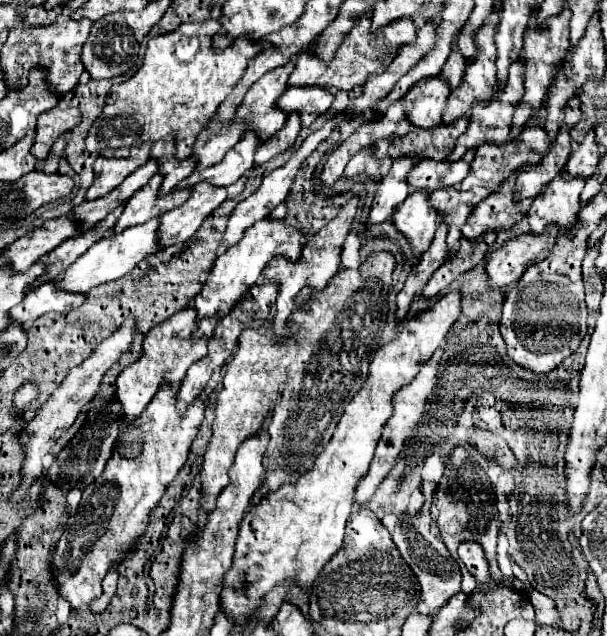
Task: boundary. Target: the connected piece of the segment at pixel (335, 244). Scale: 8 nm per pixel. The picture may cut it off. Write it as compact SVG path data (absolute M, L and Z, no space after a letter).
M351 196L351 200L339 210L339 214L327 224L323 226L317 234L309 236L309 240L305 242L305 248L301 252L301 258L297 262L289 262L289 258L273 258L265 272L263 272L263 278L265 280L275 280L279 282L279 294L277 294L277 302L275 302L275 308L273 308L273 330L275 334L279 336L287 336L287 328L285 328L285 322L289 320L291 312L297 308L295 304L295 294L303 288L303 286L311 286L315 290L321 290L323 286L327 286L327 282L335 276L335 272L339 270L339 264L341 264L341 250L343 250L343 242L351 230L351 224L353 224L353 218L355 218L355 212L357 212L357 202L359 198L357 196Z

